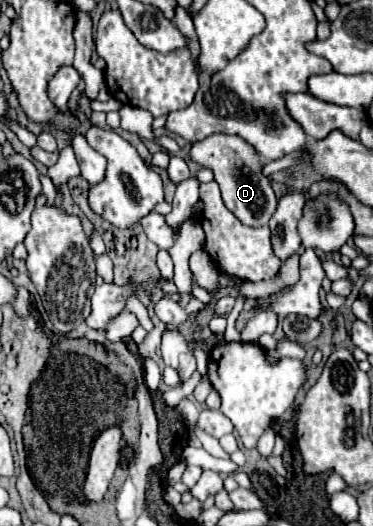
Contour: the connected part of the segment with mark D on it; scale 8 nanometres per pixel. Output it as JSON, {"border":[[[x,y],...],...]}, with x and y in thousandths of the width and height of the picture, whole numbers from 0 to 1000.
{"border":[[[582,255],[582,259],[560,259],[539,270],[523,270],[512,281],[512,304],[571,323],[576,346],[592,357],[603,392],[657,430],[700,433],[721,422],[721,414],[732,411],[732,403],[743,395],[743,376],[737,376],[737,365],[732,365],[721,342],[700,331],[705,308],[694,304],[694,293],[678,285],[678,278],[668,278],[641,259]]]}

